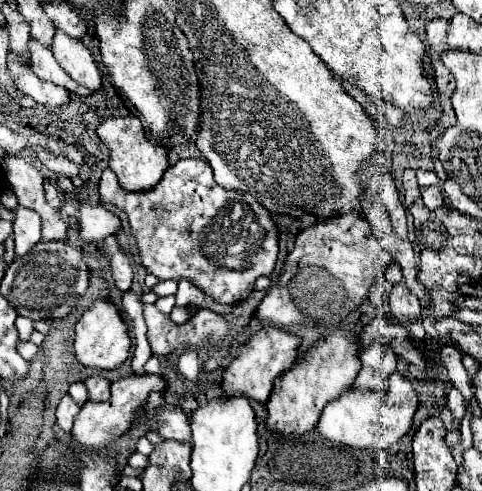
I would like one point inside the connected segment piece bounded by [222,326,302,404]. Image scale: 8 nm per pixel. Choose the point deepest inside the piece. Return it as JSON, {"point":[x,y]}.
{"point":[271,351]}

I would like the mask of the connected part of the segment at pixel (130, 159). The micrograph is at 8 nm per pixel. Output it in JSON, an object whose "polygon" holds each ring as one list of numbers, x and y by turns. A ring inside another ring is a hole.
{"polygon":[[138,116,108,118,98,124,96,134,110,150,110,168,116,172,120,186,128,192,144,192,158,184,162,174,168,168,168,148,156,142,150,142,144,134,144,126]]}

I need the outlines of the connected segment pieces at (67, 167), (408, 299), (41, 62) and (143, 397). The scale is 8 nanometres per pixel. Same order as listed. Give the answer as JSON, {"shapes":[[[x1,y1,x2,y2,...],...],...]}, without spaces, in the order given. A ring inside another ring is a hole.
{"shapes":[[[46,150,40,151,40,161,52,172,56,174,64,174,68,178,74,178,78,176,78,166,74,166,74,162,62,158,62,156,52,156,52,153,49,153]],[[398,282,392,286,390,292,390,310,398,324,410,330,410,334,416,340,424,340,424,326,422,326,422,316,420,316,420,302,418,298,408,290,404,282]],[[32,40,28,44,30,50,30,68,42,82,52,82,56,86,62,86,70,94,78,96,90,96,92,92,88,88,82,88,78,82,74,82,54,60,52,50,46,50,38,40]],[[132,374,128,378,120,378,112,384,112,396,106,402,86,402,76,416,72,436,82,444,84,450,102,450,106,448,112,440,116,440,120,434,126,434,134,422,138,420,140,410,148,406,148,396,152,392,164,394,168,390,168,380,158,374]]]}

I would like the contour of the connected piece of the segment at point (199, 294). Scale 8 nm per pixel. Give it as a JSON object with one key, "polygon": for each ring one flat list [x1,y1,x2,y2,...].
{"polygon":[[180,280,180,282,178,282,176,306,188,306,188,304,194,304,194,306,202,308,202,306,208,306,208,304,212,304,212,302,214,302,212,298,208,298,202,290,194,288,190,282,186,282,186,280]]}

